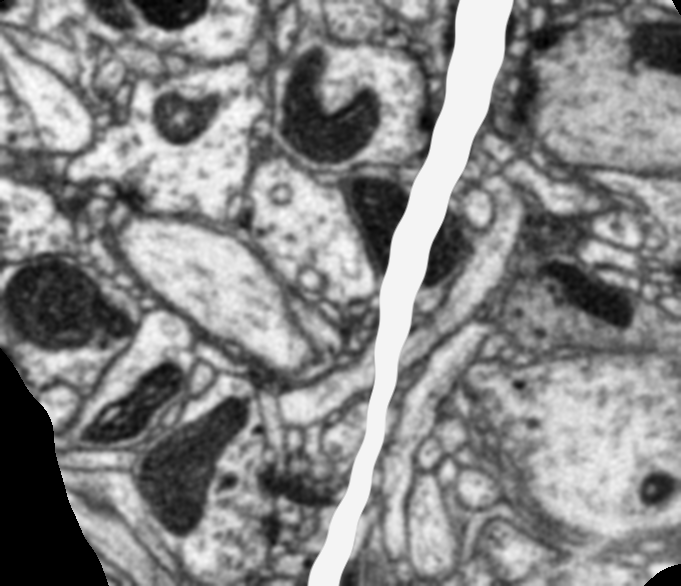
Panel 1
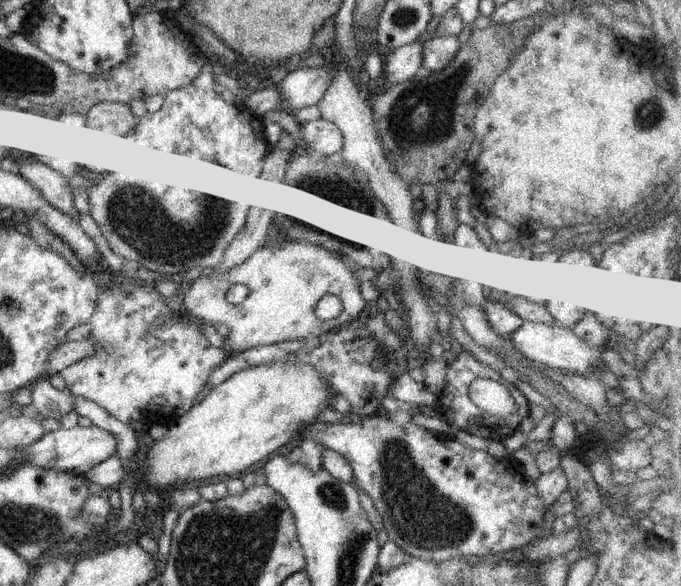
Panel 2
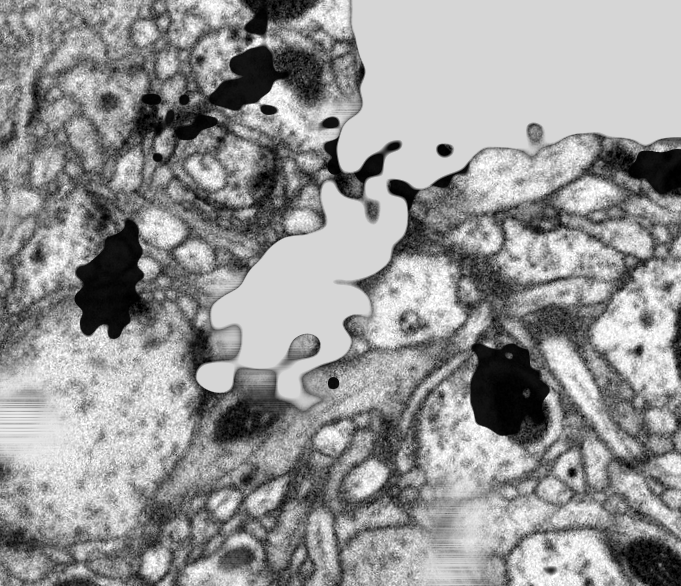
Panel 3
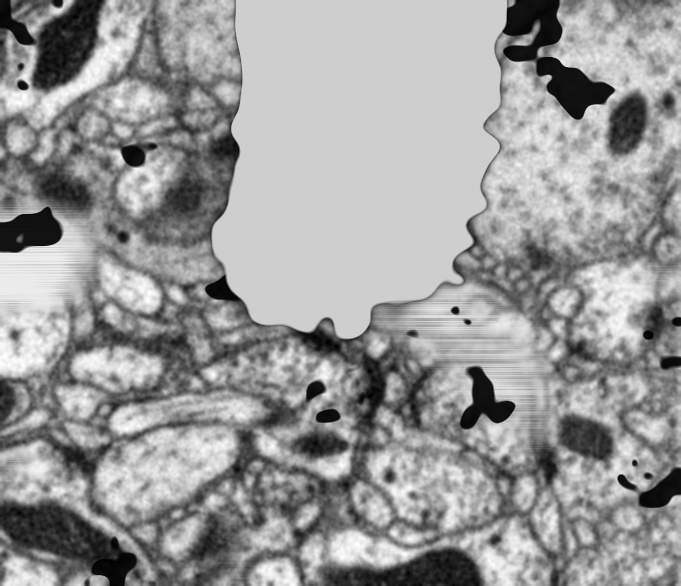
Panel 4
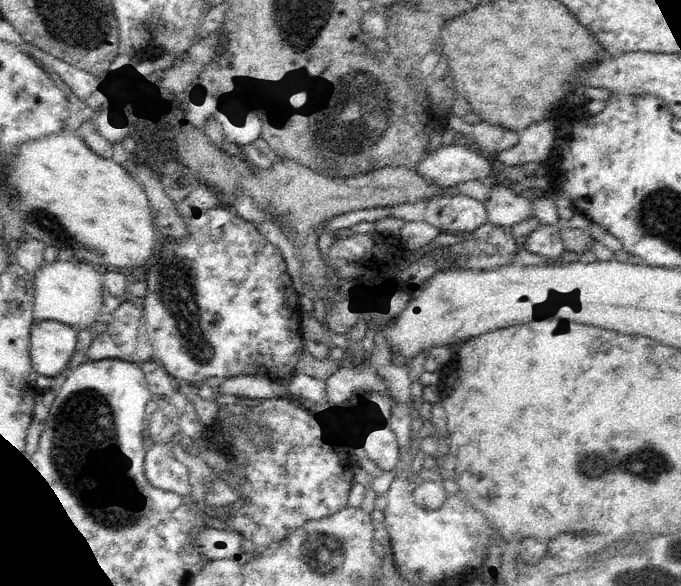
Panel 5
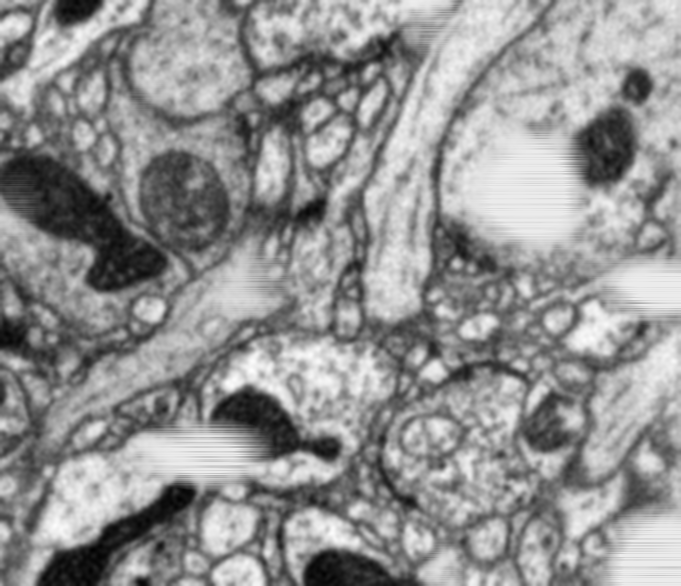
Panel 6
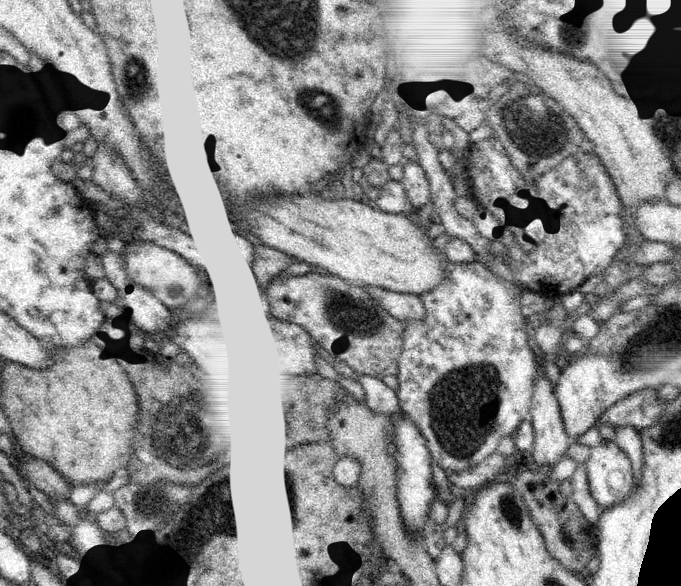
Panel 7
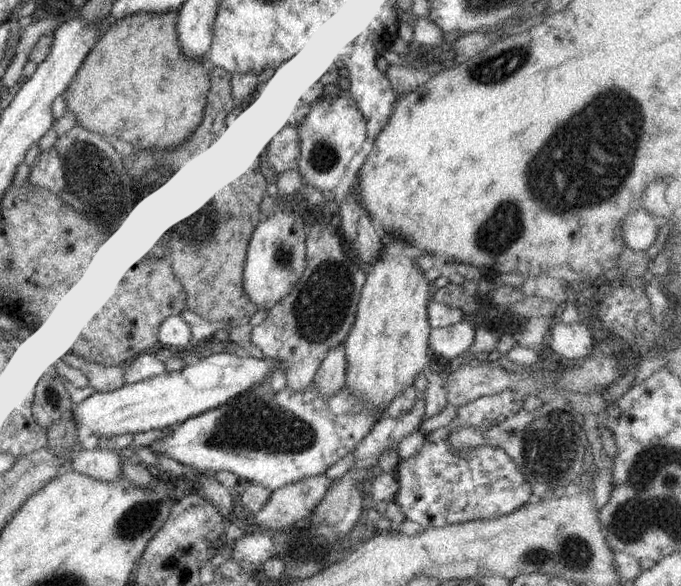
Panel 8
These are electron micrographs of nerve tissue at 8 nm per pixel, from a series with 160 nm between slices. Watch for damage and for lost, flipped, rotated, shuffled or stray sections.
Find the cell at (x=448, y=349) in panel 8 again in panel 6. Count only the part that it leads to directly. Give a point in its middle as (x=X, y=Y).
(x=478, y=329)

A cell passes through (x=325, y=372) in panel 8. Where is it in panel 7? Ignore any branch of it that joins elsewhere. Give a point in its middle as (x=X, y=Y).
(x=403, y=306)

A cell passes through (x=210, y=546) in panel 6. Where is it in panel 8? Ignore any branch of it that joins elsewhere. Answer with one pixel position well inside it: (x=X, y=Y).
(x=288, y=506)

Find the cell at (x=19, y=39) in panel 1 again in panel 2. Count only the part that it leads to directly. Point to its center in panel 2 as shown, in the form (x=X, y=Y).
(x=23, y=431)

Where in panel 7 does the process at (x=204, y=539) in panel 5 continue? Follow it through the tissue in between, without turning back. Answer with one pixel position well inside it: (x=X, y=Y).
(x=664, y=221)

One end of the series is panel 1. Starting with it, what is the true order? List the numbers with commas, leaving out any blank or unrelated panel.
1, 2, 3, 4, 5, 6, 7, 8

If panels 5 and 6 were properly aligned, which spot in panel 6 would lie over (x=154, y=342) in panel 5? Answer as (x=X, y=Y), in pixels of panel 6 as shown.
(x=299, y=481)

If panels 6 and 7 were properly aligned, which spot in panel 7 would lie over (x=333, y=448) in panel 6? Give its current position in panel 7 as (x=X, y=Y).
(x=510, y=333)

